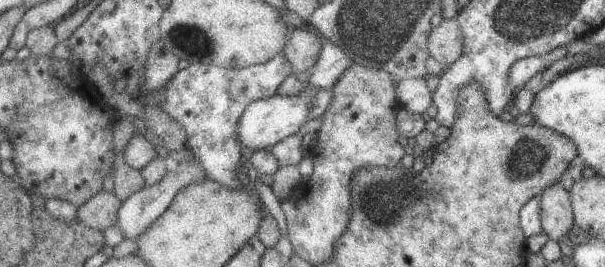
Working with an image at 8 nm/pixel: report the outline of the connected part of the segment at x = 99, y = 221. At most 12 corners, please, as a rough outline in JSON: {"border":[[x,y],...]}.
{"border":[[101,193],[78,208],[79,221],[105,231],[118,224],[123,204]]}

